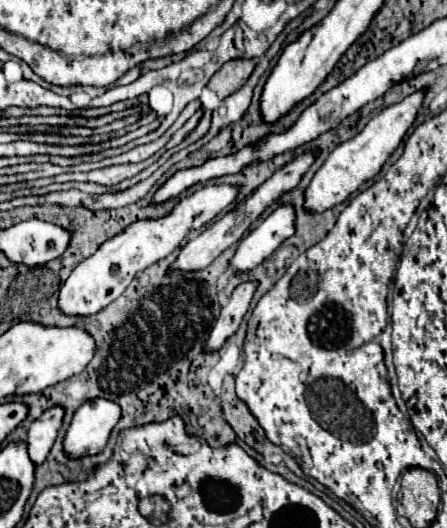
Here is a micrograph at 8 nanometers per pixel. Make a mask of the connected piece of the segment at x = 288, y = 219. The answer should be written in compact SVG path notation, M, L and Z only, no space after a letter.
M278 205L256 229L252 229L238 245L230 259L230 269L236 275L256 269L268 259L290 235L294 235L294 207Z

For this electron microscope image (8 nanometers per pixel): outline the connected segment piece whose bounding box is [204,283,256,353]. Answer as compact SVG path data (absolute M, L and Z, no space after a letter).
M242 283L234 289L230 301L222 307L222 313L216 319L216 325L212 327L212 331L204 343L206 353L218 351L226 343L226 339L236 333L236 329L240 327L240 321L244 319L248 307L250 307L254 289L256 289L256 283Z

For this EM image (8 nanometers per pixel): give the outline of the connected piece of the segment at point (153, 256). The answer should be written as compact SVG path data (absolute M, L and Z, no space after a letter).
M208 185L184 197L168 217L162 217L158 221L146 219L132 223L128 229L124 229L124 233L106 241L92 257L84 259L70 273L70 277L60 285L58 309L64 315L80 315L80 317L90 317L102 311L106 305L110 305L114 299L118 299L124 293L124 289L130 285L136 273L168 257L188 235L190 229L200 229L202 225L210 223L216 215L220 215L228 205L236 201L238 193L240 193L238 185Z

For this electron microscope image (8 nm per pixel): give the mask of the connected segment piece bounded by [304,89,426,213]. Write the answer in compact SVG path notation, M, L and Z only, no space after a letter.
M418 89L412 95L408 95L404 101L394 103L386 109L382 109L380 113L376 113L368 125L350 141L340 143L330 155L328 161L324 161L324 165L316 171L316 175L312 177L308 189L306 189L306 199L304 199L304 207L308 211L316 211L322 213L326 209L332 209L334 205L346 201L364 181L376 177L382 169L382 165L390 159L390 155L394 153L394 149L402 143L402 137L406 135L406 131L410 129L410 125L414 123L422 101L424 101L424 93L426 89Z

